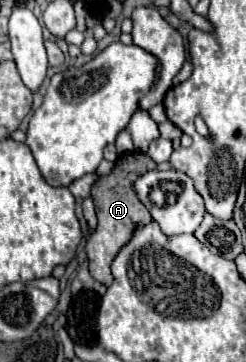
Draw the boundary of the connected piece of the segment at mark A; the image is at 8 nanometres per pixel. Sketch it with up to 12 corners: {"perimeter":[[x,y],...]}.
{"perimeter":[[122,155],[92,187],[98,227],[86,241],[90,275],[110,265],[150,211],[134,183],[156,163]]}

